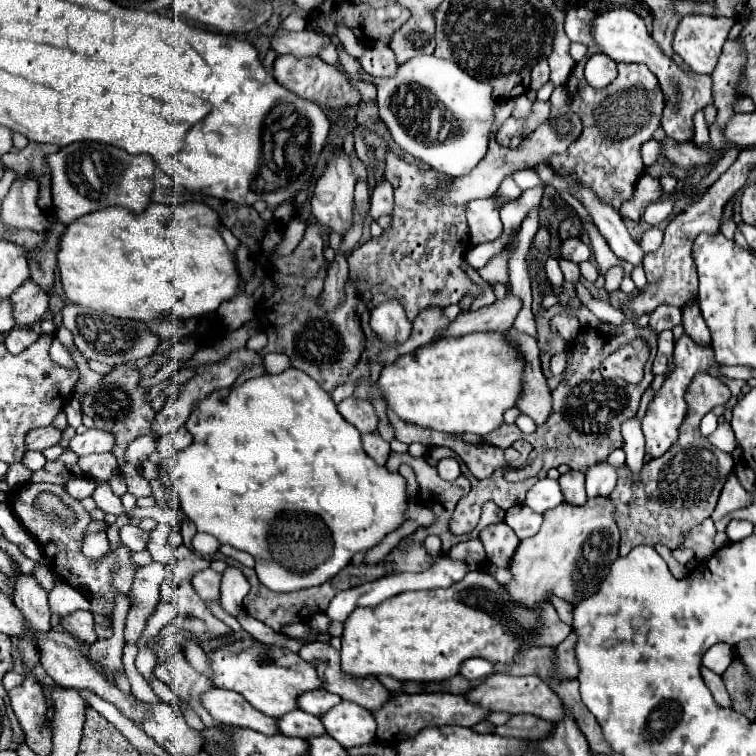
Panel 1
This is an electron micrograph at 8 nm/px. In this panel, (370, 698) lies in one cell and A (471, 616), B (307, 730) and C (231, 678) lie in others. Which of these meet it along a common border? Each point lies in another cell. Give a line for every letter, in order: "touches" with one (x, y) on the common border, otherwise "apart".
A: touches (350, 673)
B: apart
C: touches (316, 667)

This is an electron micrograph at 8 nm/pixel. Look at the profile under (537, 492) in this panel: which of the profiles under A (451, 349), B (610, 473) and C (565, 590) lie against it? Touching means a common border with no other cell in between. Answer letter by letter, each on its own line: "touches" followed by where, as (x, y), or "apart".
A: apart
B: apart
C: touches (552, 507)

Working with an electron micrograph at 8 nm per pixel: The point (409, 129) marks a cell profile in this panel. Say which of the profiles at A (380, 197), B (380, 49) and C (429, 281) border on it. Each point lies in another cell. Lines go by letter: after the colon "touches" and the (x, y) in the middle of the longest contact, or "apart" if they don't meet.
A: apart
B: touches (380, 76)
C: touches (437, 170)

